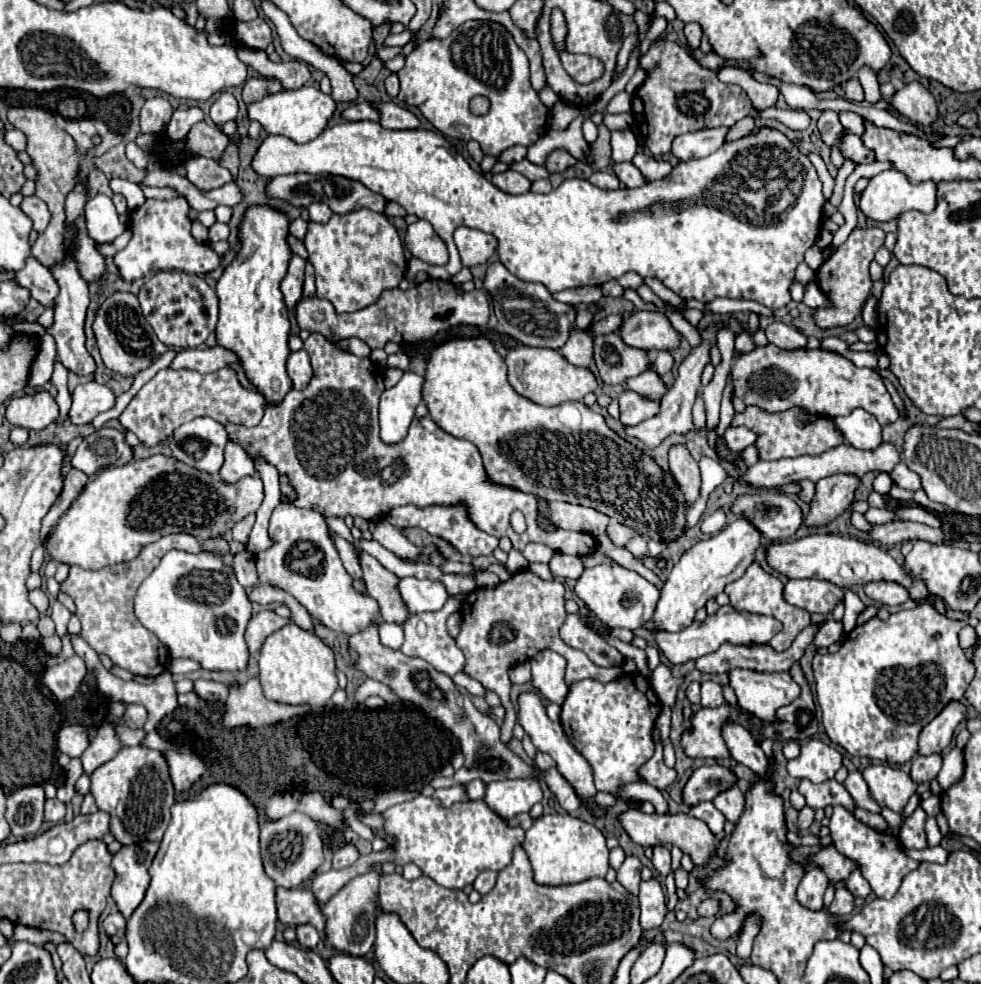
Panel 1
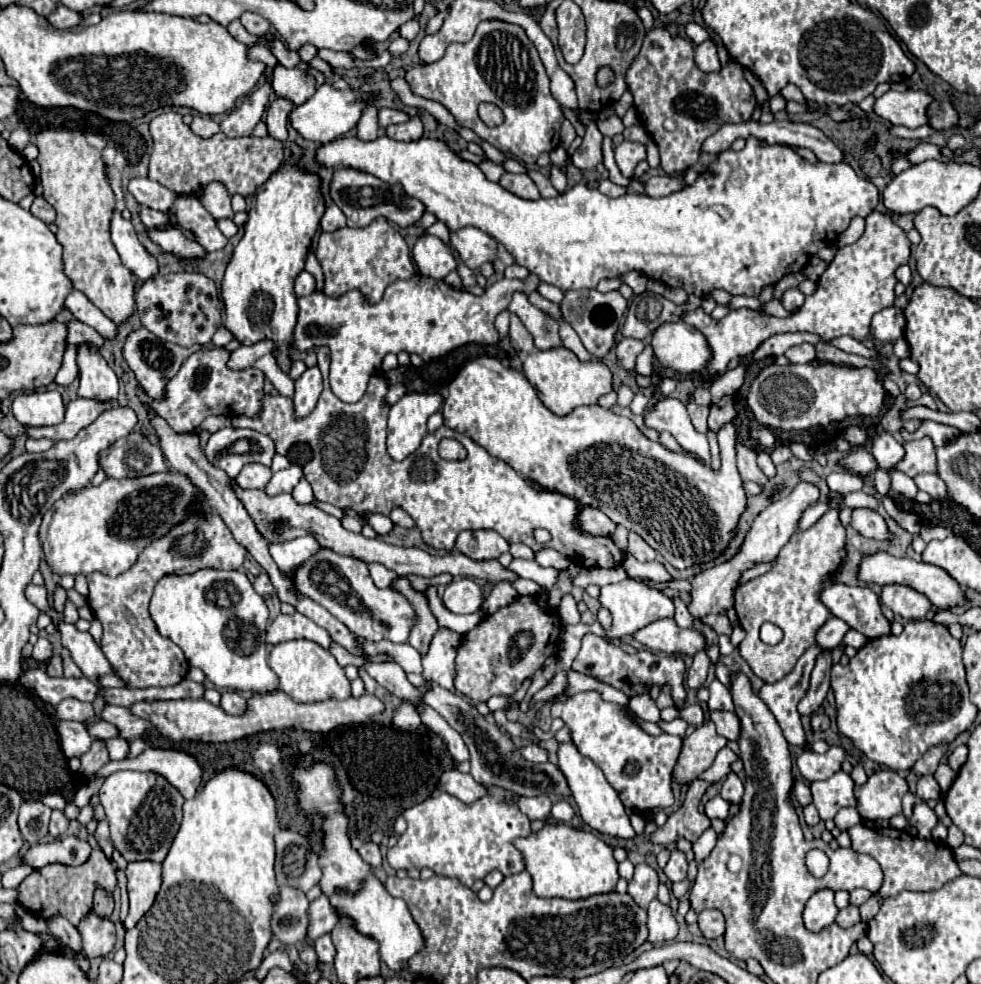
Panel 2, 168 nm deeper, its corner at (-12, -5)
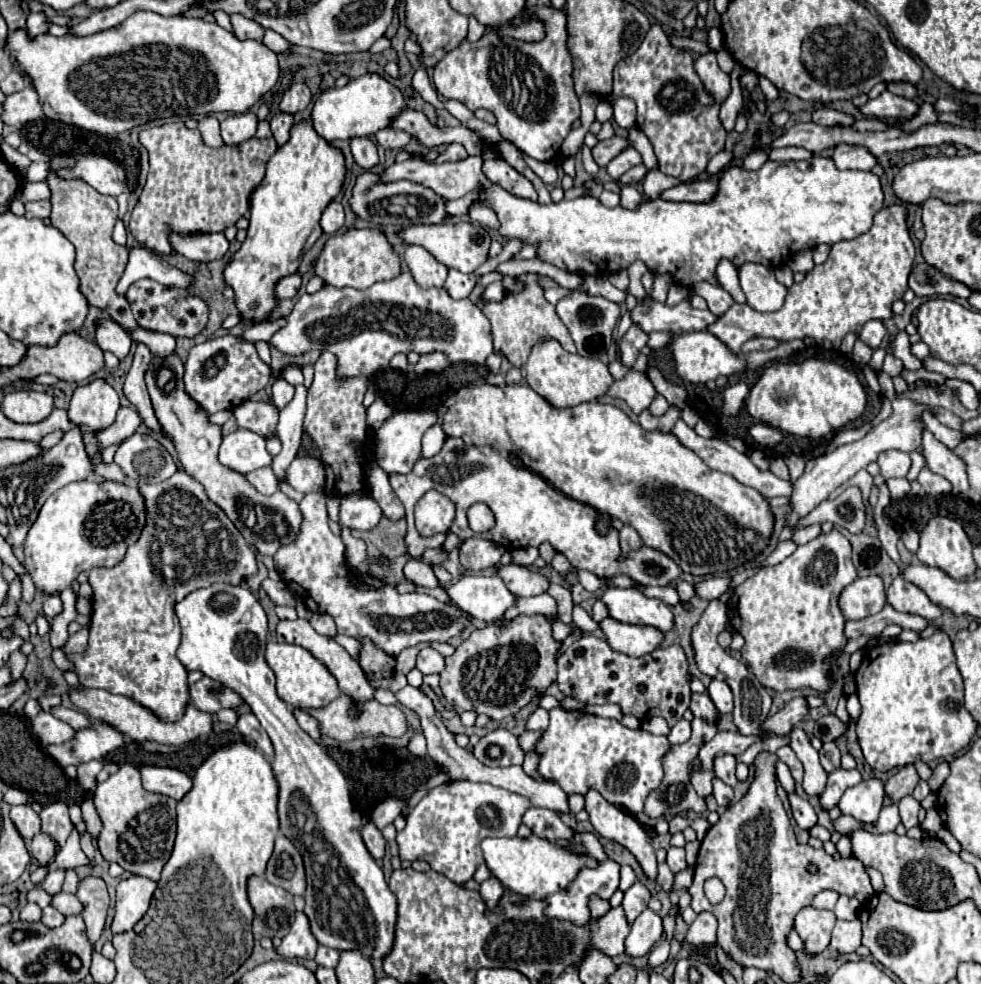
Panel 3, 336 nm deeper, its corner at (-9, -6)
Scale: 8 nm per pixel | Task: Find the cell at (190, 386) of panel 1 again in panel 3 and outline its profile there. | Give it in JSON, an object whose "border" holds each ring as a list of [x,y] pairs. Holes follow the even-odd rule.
{"border":[[[222,335],[194,345],[188,353],[186,373],[184,373],[186,393],[190,393],[190,397],[196,399],[200,407],[206,409],[210,415],[222,409],[238,407],[254,393],[264,389],[264,385],[270,379],[272,371],[268,363],[264,363],[258,357],[254,343],[236,335]]]}

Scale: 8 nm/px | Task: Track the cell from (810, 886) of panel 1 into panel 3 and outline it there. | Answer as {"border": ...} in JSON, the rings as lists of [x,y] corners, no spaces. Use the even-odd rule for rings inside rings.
{"border":[[[804,907],[796,915],[794,929],[800,935],[804,943],[804,951],[808,955],[820,955],[828,947],[834,923],[836,923],[836,915],[832,911],[818,911],[812,907]]]}

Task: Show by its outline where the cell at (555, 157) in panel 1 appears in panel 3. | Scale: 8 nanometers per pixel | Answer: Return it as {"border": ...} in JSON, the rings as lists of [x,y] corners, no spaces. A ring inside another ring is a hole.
{"border":[[[614,135],[612,139],[606,139],[606,141],[598,141],[598,145],[592,149],[592,155],[596,159],[596,163],[600,167],[606,167],[618,153],[622,153],[626,147],[630,147],[630,141],[628,137],[620,137],[620,135]]]}

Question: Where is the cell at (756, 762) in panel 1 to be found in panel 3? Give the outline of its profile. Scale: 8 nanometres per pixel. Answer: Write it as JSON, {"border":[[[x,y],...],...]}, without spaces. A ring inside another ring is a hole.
{"border":[[[692,693],[690,711],[694,713],[694,717],[704,717],[706,721],[712,721],[712,723],[716,723],[718,719],[718,711],[706,693]]]}

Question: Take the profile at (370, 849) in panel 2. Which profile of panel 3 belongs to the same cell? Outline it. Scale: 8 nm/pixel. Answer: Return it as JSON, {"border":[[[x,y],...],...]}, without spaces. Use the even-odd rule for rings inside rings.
{"border":[[[372,821],[364,823],[364,827],[362,827],[362,839],[364,839],[364,843],[366,843],[366,847],[368,847],[368,851],[370,851],[370,855],[374,859],[382,859],[384,857],[386,841],[384,841],[380,829]]]}

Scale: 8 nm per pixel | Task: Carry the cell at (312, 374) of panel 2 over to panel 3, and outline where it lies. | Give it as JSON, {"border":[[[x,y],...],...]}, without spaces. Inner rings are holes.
{"border":[[[298,385],[294,399],[280,411],[280,421],[278,421],[278,427],[276,427],[276,435],[282,441],[282,451],[274,457],[274,463],[272,463],[272,471],[278,479],[280,491],[292,501],[302,501],[302,497],[304,497],[304,493],[298,493],[286,481],[286,469],[294,461],[294,457],[298,453],[298,447],[300,447],[304,413],[306,413],[306,387]]]}

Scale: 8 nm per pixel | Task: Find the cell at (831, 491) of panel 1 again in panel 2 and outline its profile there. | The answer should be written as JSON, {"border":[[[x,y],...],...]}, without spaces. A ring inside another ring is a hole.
{"border":[[[829,508],[809,530],[801,532],[801,534],[793,534],[789,538],[789,542],[781,548],[781,552],[775,558],[775,566],[761,574],[755,580],[749,580],[745,584],[739,584],[739,588],[735,590],[735,610],[739,616],[741,626],[745,628],[747,636],[745,640],[739,644],[739,654],[747,660],[747,664],[751,666],[751,670],[763,680],[763,682],[777,682],[781,678],[785,678],[793,668],[797,658],[815,644],[815,632],[829,620],[831,612],[819,602],[819,592],[827,586],[827,574],[833,572],[839,564],[841,558],[845,556],[845,526],[839,520],[839,508]],[[763,622],[773,622],[779,628],[783,628],[785,636],[781,640],[781,644],[775,646],[767,646],[759,640],[759,626]]]}

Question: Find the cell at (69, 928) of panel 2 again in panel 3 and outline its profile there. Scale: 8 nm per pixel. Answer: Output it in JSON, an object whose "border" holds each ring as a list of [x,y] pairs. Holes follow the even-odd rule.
{"border":[[[48,905],[48,907],[42,909],[42,923],[48,925],[48,927],[60,927],[64,923],[64,919],[66,917],[58,909],[54,909],[52,905]]]}

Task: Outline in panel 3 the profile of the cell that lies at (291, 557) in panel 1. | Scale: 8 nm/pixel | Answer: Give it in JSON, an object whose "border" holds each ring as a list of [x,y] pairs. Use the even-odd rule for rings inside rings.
{"border":[[[324,493],[306,494],[299,508],[303,521],[296,541],[278,549],[280,573],[286,585],[296,591],[304,589],[318,603],[310,607],[328,613],[336,621],[338,633],[350,637],[372,637],[388,655],[396,657],[402,649],[420,643],[448,643],[450,639],[460,637],[462,631],[472,625],[470,617],[460,607],[440,603],[424,593],[402,595],[392,585],[386,585],[380,591],[354,589],[352,575],[344,563],[344,543],[340,537],[332,535],[329,527]]]}

